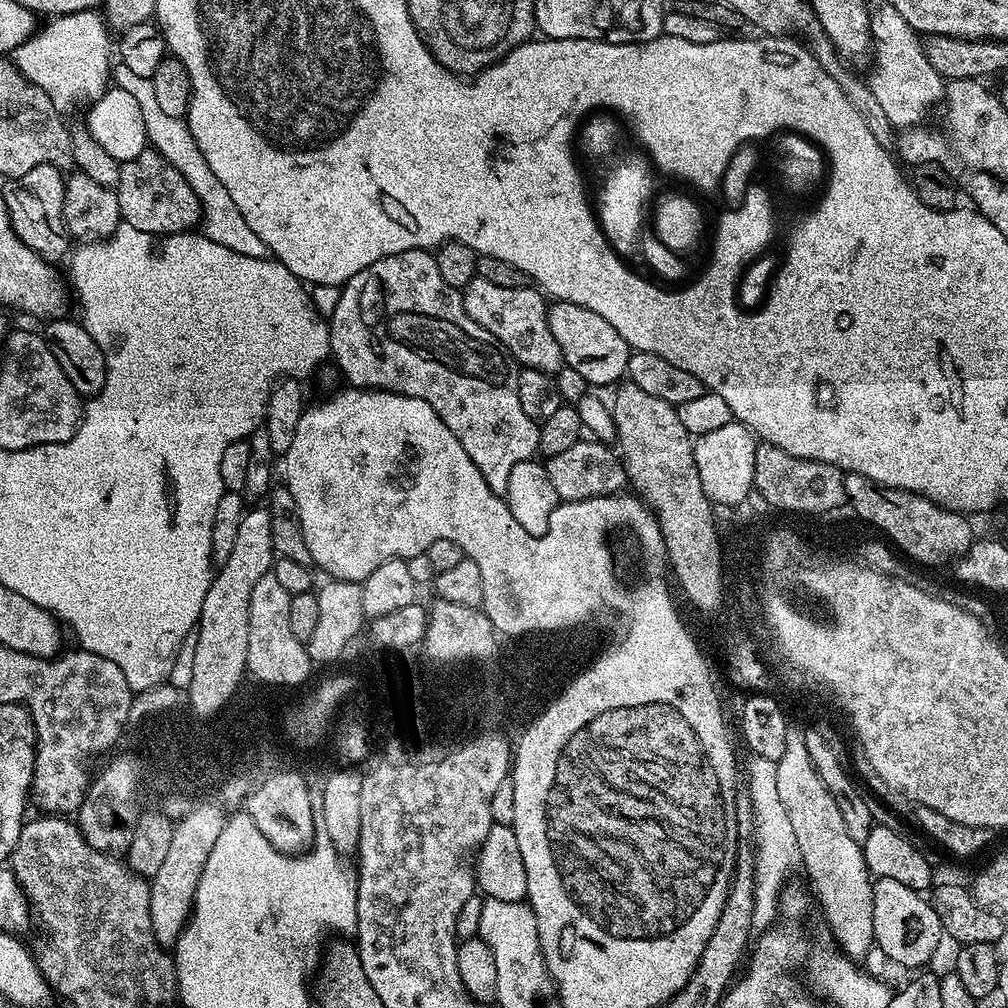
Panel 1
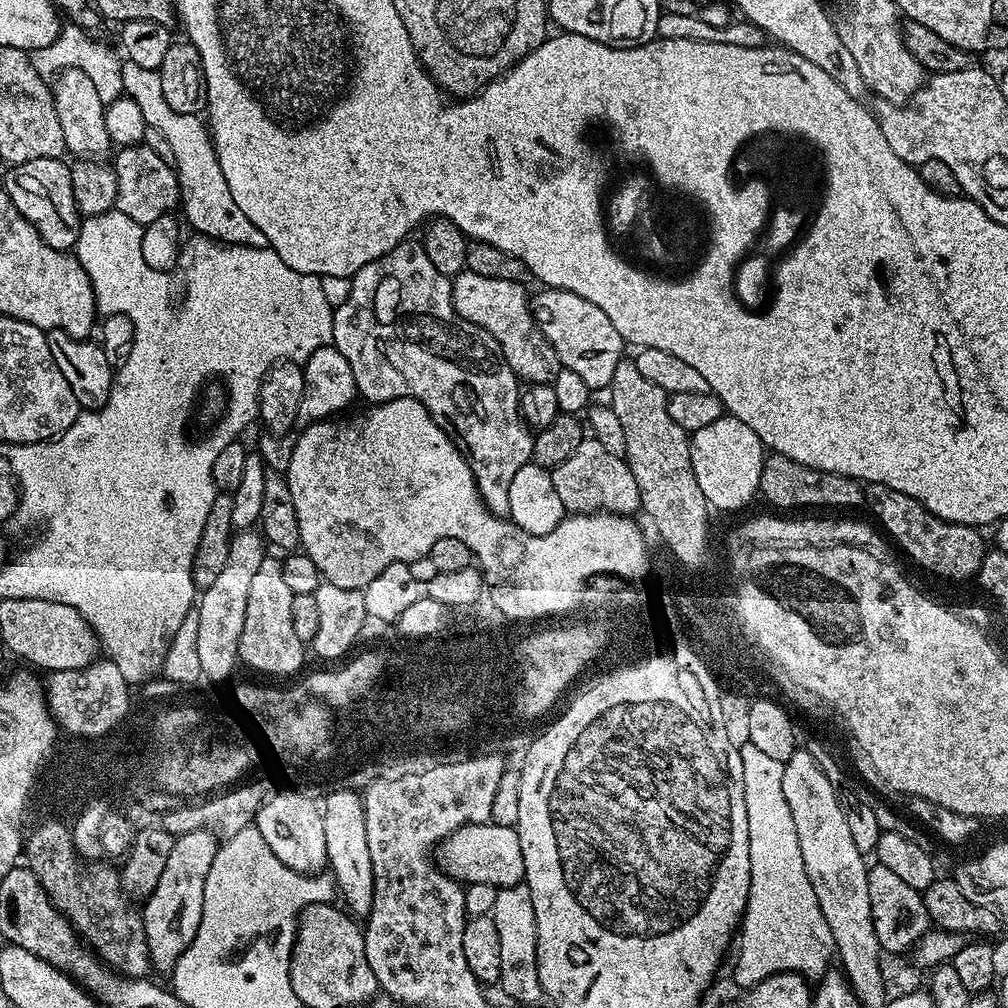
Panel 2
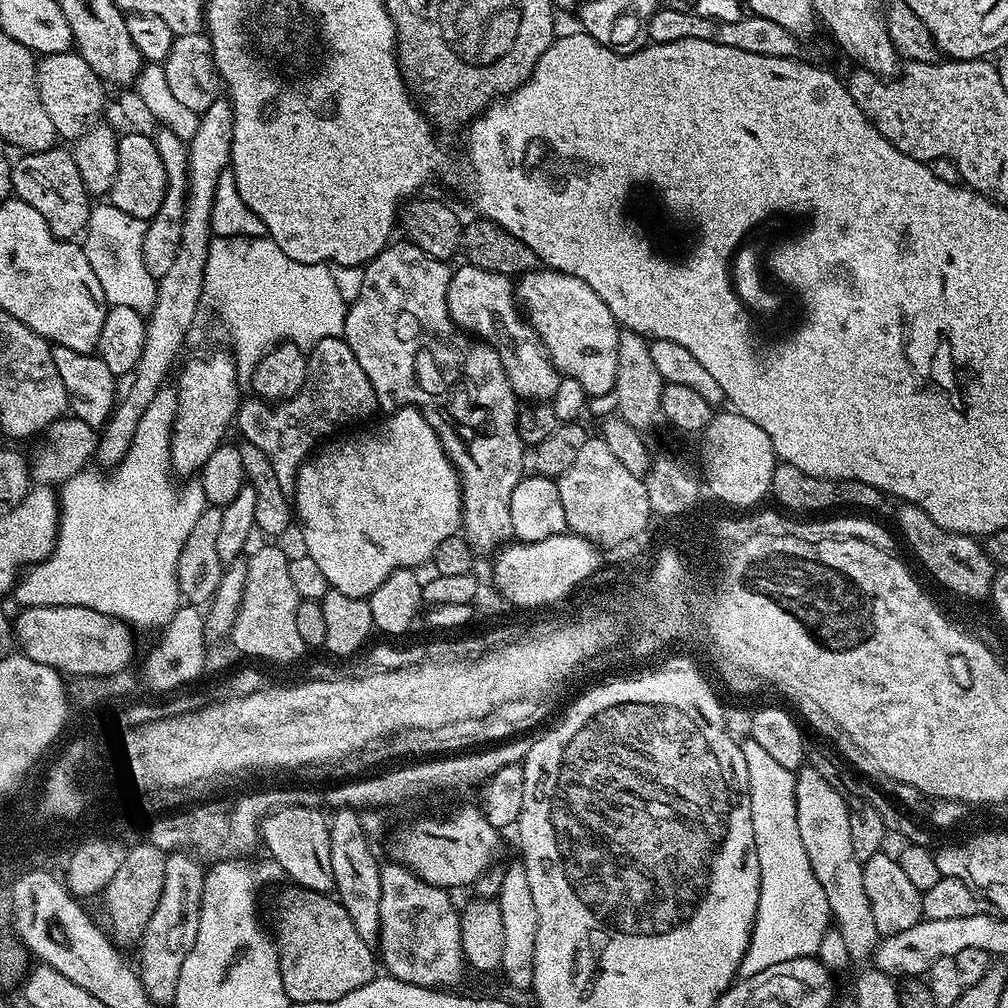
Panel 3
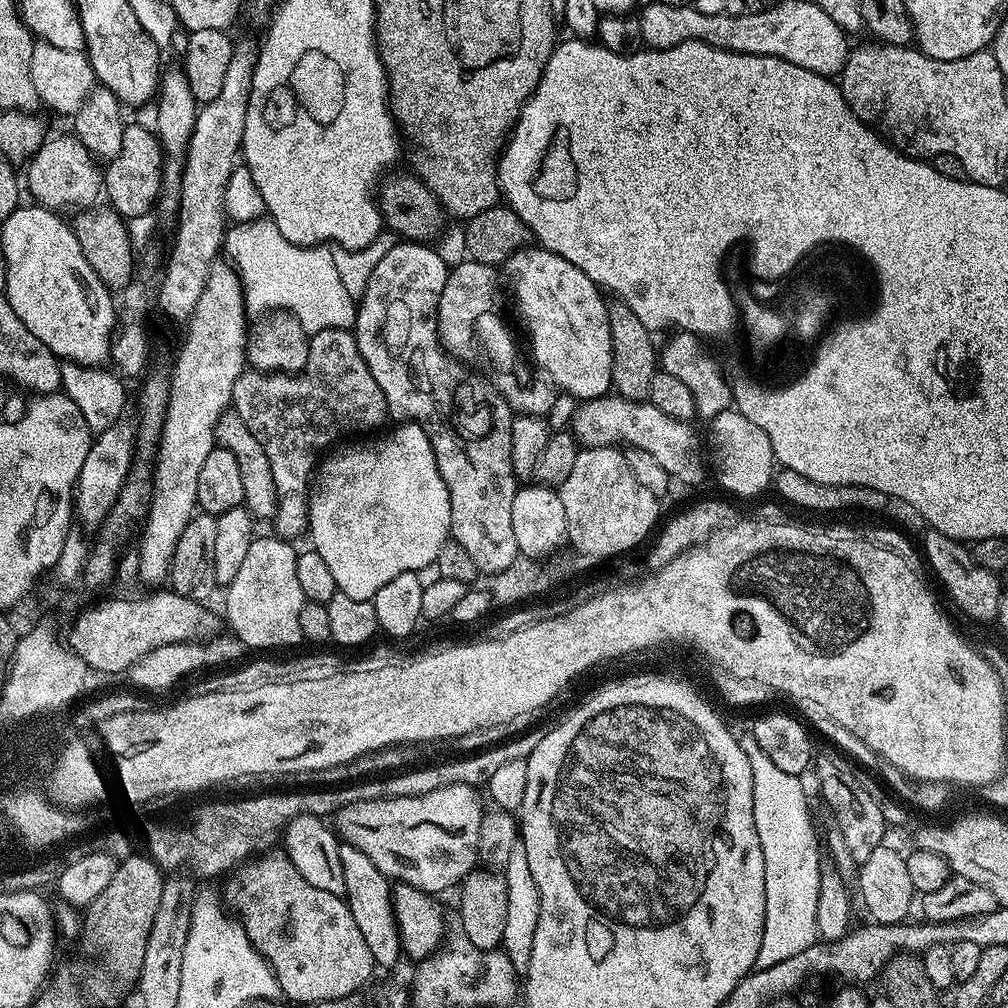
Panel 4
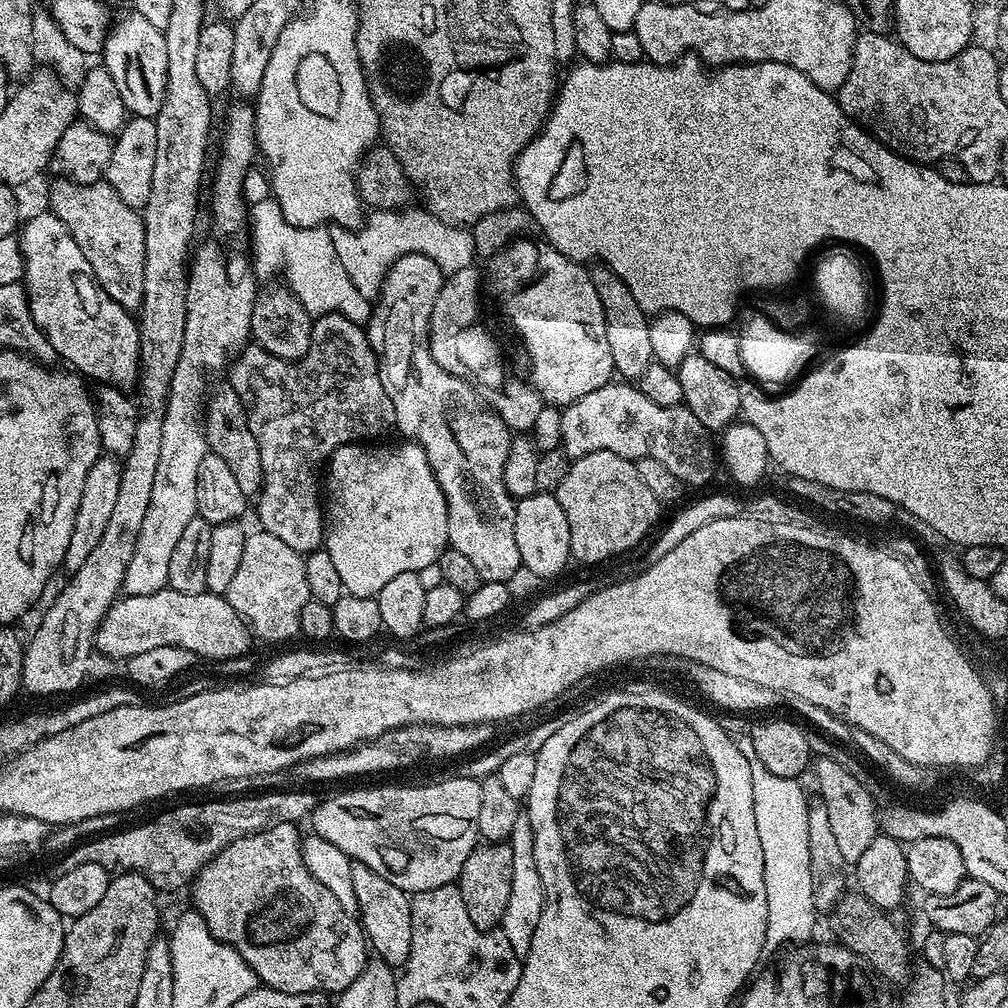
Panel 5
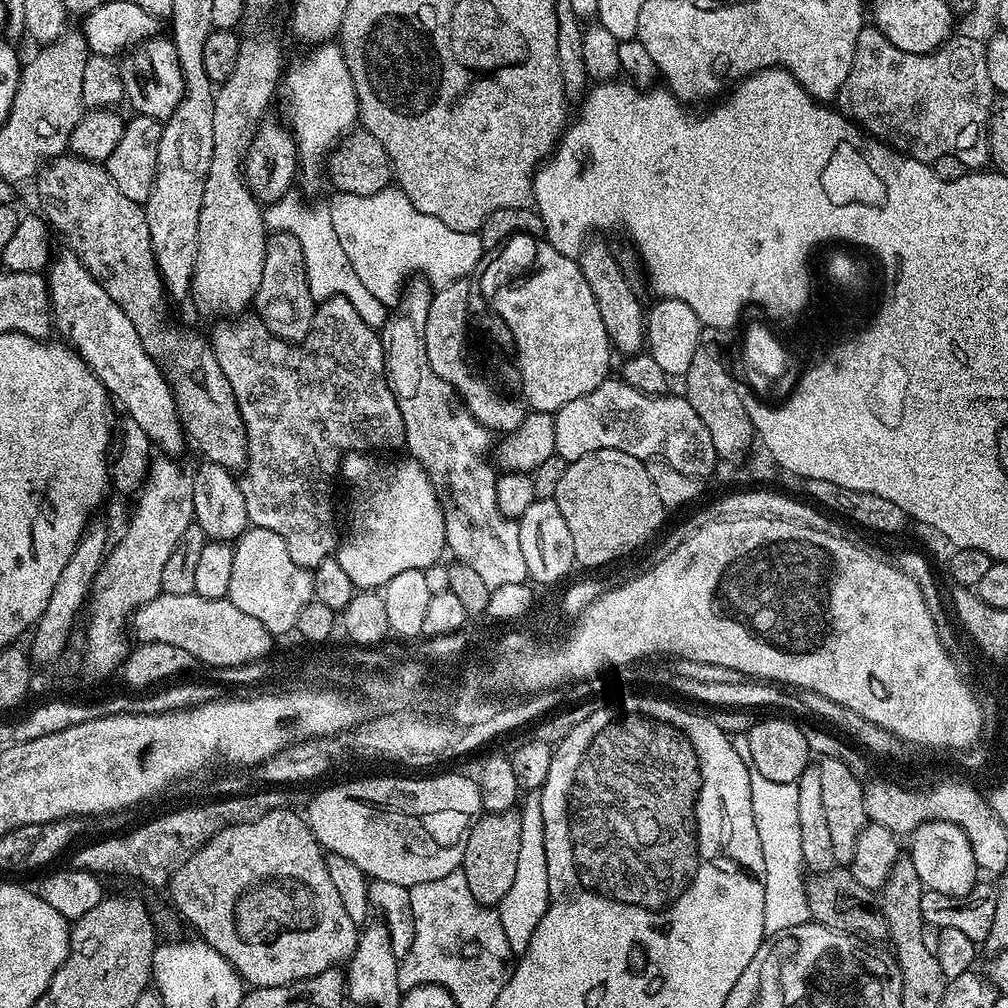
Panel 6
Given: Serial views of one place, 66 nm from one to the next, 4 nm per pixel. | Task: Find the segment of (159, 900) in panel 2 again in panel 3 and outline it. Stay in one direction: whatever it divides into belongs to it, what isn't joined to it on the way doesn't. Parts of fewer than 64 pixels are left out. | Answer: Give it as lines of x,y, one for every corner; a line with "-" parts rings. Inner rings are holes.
174,851
168,856
166,882
162,882
162,898
158,898
158,906
154,914
150,914
150,922
146,922
144,937
138,945
140,981
146,994
158,1006
175,1005
182,962
186,962
186,954
190,954
194,938
198,938
205,875
205,865
195,855
187,851

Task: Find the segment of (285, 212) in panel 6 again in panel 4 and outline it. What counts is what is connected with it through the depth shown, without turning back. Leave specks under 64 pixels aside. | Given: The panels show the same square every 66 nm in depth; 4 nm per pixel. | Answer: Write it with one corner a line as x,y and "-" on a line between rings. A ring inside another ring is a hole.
271,218
233,223
225,231
222,249
223,255
240,275
240,284
244,288
244,306
249,317
259,318
277,310
292,312
309,334
327,328
351,329
356,322
357,301
347,293
339,278
332,251
328,246
303,248
301,244
290,242
282,236
282,230
278,230
276,221

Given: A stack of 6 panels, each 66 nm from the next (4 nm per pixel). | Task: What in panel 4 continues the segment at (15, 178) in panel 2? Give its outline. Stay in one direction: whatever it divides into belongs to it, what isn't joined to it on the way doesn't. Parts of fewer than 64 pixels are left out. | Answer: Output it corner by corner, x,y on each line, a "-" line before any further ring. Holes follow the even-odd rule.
68,134
68,136
56,136
53,138
45,139
44,145
39,148
38,151
36,151
35,155
33,155
26,164
26,167
28,167
28,184
26,180
26,188
28,191
28,188
30,191
32,191
31,199
35,201
35,203
39,204
42,208
50,208
53,212
63,213
65,211
64,208
76,208
75,210
83,210
86,208
93,207
97,203
96,199
101,199
102,196
102,168
99,163
94,159
91,152
88,152
86,150
86,146
78,137
76,137
75,134

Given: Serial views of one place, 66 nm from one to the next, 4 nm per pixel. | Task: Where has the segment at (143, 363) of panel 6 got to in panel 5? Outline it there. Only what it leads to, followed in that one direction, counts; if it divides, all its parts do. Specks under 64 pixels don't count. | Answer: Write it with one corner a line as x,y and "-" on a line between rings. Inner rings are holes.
43,211
25,224
23,221
18,232
24,256
22,283
34,322
54,346
57,357
81,377
97,380
100,386
135,389
140,379
140,329
133,313
102,290
70,230
52,211

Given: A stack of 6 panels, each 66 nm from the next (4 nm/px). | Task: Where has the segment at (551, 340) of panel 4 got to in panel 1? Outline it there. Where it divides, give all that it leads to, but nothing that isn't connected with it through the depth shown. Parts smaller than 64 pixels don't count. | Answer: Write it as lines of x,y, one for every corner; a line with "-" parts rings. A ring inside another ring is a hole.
558,300
548,309
548,321
550,334
554,334
558,341
558,350
562,350
565,365
578,370
590,386
615,385
627,373
629,346
622,334
618,334
618,330
614,330
614,326
610,326
606,318
602,318
602,314
594,314
594,310
586,306

